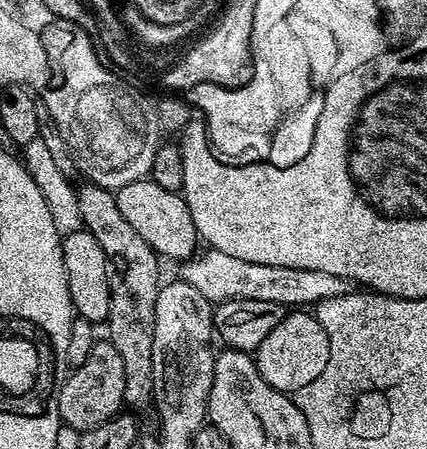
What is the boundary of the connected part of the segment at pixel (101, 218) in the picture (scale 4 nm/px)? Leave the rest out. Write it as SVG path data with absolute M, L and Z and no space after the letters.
M87 182L77 190L79 208L82 212L84 229L89 230L95 240L103 247L104 256L108 260L108 286L111 288L111 308L107 319L109 334L107 340L123 359L124 400L125 406L134 413L145 412L154 405L154 326L155 303L161 287L159 280L159 256L147 244L143 236L123 217L117 197L106 188Z

